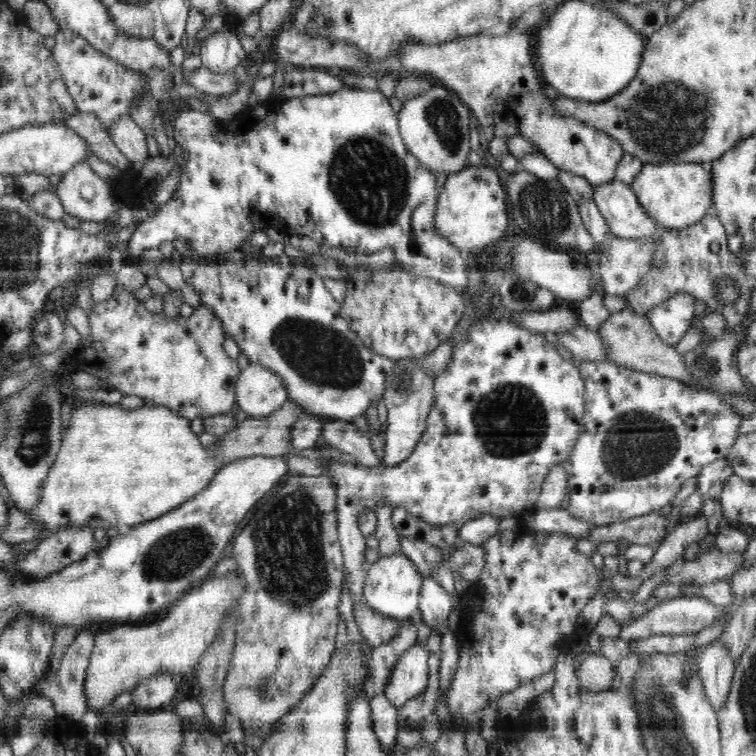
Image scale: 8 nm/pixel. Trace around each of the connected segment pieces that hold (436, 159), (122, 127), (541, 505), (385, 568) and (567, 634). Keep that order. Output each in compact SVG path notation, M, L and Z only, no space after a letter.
M434 85L424 94L402 103L400 111L397 112L397 119L398 130L406 143L406 149L418 159L418 163L430 169L434 176L445 174L448 178L469 165L466 162L466 156L472 149L469 127L470 123L474 122L474 117L470 114L468 106L452 91Z
M120 115L109 128L109 134L133 166L143 166L150 156L146 146L146 134L131 117Z
M554 464L546 474L536 510L552 510L565 507L568 499L568 475L561 464Z
M403 552L384 555L370 565L364 583L363 596L374 611L400 622L419 609L419 596L424 578L426 577L417 570L414 562Z
M521 527L498 531L481 544L486 555L486 566L478 580L470 582L465 591L459 594L461 604L458 611L461 615L455 635L461 644L461 653L459 667L445 693L452 718L462 719L488 708L488 704L498 700L502 694L554 670L558 656L568 657L570 646L582 638L576 626L580 612L606 584L603 569L594 566L590 555L576 549L576 543L575 536L570 534L544 533Z

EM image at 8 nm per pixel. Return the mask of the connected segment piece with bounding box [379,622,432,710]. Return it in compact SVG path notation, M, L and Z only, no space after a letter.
M423 622L417 627L417 641L398 658L386 686L379 690L398 710L425 689L429 677L429 658L424 640L430 636L432 628Z

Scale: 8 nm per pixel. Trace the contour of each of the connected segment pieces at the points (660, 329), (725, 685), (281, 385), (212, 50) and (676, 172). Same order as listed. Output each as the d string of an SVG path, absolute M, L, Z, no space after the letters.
M674 293L649 310L647 320L667 345L676 346L690 329L695 318L695 299L686 293Z
M721 640L711 642L701 652L699 677L704 692L716 713L725 708L735 672L735 662Z
M254 363L240 371L235 389L235 404L247 417L265 417L288 400L288 389L282 377Z
M227 26L212 32L201 44L199 52L201 64L214 73L230 73L234 67L242 65L248 58L240 40L232 29Z
M643 163L629 186L636 193L645 213L658 225L670 229L681 230L698 224L713 202L711 163Z

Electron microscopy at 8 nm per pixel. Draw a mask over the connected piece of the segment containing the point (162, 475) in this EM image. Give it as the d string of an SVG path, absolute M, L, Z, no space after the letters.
M83 403L82 406L76 408L71 414L68 430L66 430L66 434L64 434L57 458L52 464L47 478L44 479L44 484L42 484L42 493L39 495L38 505L30 510L20 510L21 512L26 513L26 515L30 515L30 519L38 521L38 523L42 525L42 532L44 534L53 533L68 525L72 525L72 527L84 527L88 525L94 530L96 528L108 530L113 526L117 526L122 530L126 530L148 522L149 520L161 517L163 514L179 508L184 502L191 500L196 494L199 494L203 489L206 489L220 470L221 462L209 454L208 448L202 446L199 436L191 430L190 421L174 413L172 409L168 409L166 406L144 404L137 409L126 410L119 404L111 406L104 406L103 404L101 404L101 406L86 406L86 403Z

